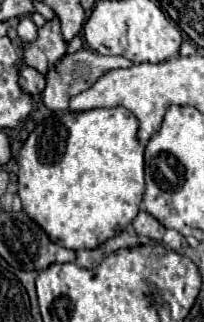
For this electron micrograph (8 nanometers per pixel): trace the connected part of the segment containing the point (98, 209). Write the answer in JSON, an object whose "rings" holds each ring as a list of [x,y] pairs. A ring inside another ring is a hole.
{"rings":[[[124,107],[82,113],[52,113],[36,125],[18,155],[18,195],[22,209],[54,243],[66,249],[90,249],[124,231],[140,211],[144,195],[144,149],[136,141],[136,117]]]}

